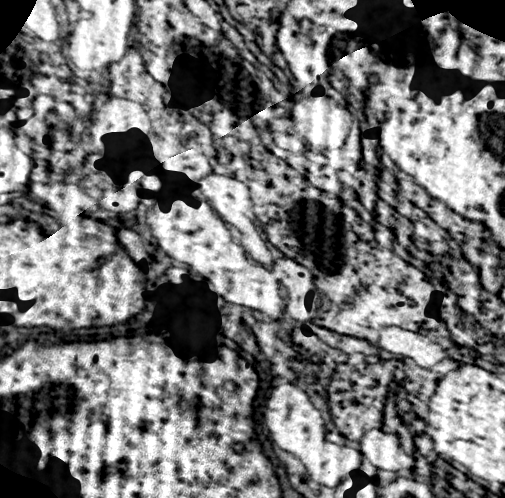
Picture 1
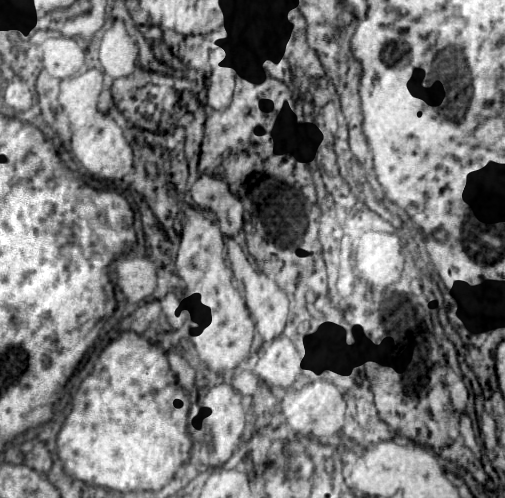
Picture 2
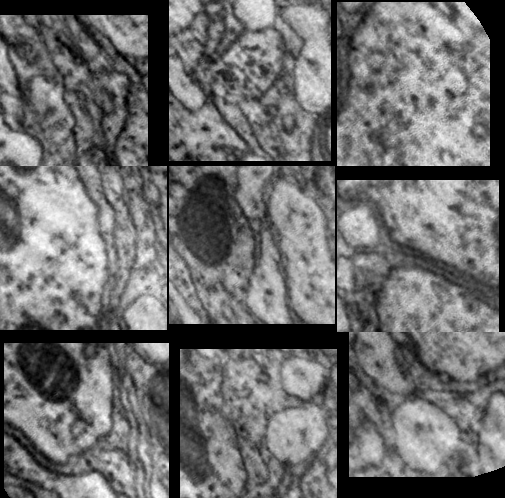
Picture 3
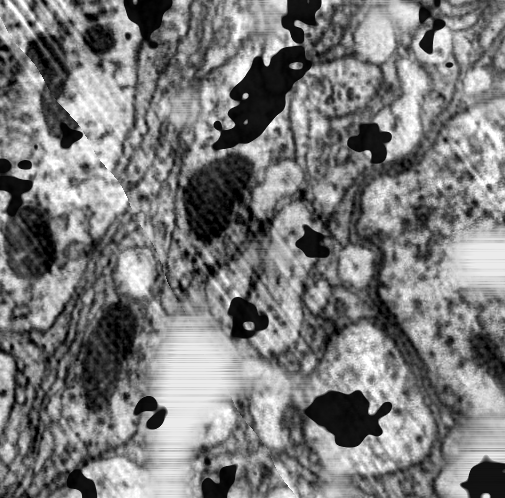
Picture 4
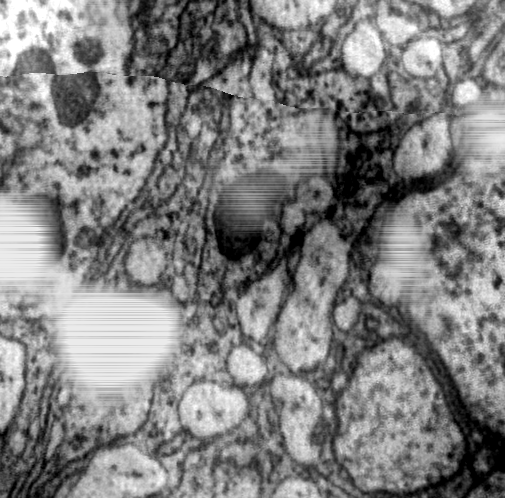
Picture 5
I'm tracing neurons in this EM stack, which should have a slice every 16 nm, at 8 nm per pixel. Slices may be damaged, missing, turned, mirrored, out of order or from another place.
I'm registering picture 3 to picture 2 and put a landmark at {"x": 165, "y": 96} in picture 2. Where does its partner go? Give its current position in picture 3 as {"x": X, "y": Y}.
{"x": 238, "y": 68}

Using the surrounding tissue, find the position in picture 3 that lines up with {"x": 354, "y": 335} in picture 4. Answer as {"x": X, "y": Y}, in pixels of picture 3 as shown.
{"x": 394, "y": 287}

